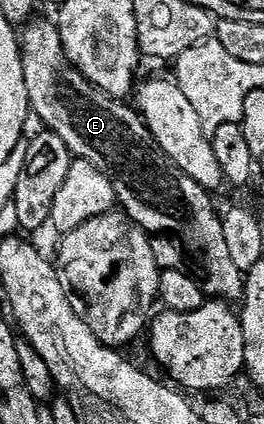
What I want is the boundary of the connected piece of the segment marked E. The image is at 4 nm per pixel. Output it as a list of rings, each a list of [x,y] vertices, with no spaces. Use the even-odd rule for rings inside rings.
[[[29,21],[18,34],[31,113],[35,117],[37,114],[48,125],[45,127],[51,133],[62,136],[66,148],[79,161],[94,164],[107,176],[110,184],[114,184],[117,203],[132,221],[147,230],[149,235],[172,235],[178,239],[187,257],[191,261],[192,258],[196,261],[195,273],[209,299],[223,300],[229,304],[239,303],[244,296],[245,271],[240,270],[238,264],[234,264],[234,260],[230,257],[226,236],[222,232],[224,219],[221,211],[219,209],[216,211],[216,206],[212,203],[213,195],[194,180],[190,180],[190,176],[186,176],[186,172],[182,172],[182,168],[178,168],[178,164],[174,164],[174,160],[170,160],[170,156],[162,152],[150,128],[140,117],[139,109],[131,105],[128,107],[127,101],[112,98],[106,92],[102,92],[93,82],[86,80],[82,72],[76,70],[76,67],[68,61],[66,52],[62,48],[60,27],[55,21],[36,21]]]

